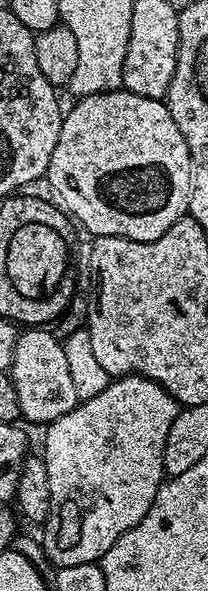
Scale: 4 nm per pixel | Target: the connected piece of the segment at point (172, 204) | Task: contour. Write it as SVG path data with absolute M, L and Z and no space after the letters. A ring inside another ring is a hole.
M123 87L109 93L81 97L75 104L72 110L64 113L58 143L54 143L54 155L50 155L46 174L63 196L65 210L87 227L94 238L125 237L131 241L153 241L166 235L176 220L188 213L188 201L192 198L190 151L167 104Z

